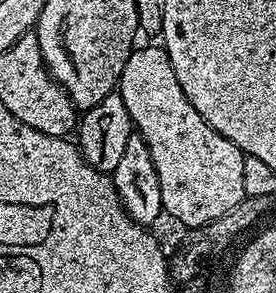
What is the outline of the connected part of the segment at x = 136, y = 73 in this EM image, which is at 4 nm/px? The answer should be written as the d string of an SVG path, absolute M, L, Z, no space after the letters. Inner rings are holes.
M161 44L135 48L128 63L124 63L116 91L124 99L124 107L128 107L131 126L142 136L144 143L148 143L148 151L152 151L156 179L160 179L162 208L167 218L175 217L180 224L186 225L187 230L196 229L219 219L247 197L244 191L246 154L240 147L236 147L236 143L216 132L203 119L200 111L188 103L188 95L184 95L184 87L180 87L180 79L176 79L176 71L172 71L172 63Z

